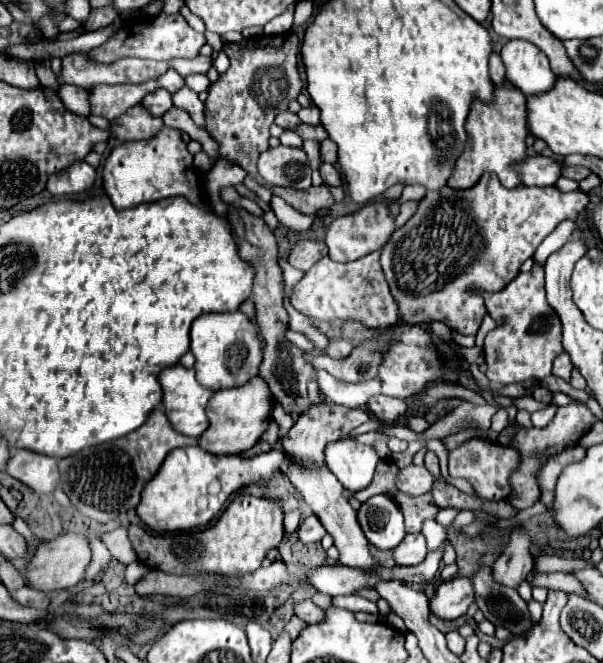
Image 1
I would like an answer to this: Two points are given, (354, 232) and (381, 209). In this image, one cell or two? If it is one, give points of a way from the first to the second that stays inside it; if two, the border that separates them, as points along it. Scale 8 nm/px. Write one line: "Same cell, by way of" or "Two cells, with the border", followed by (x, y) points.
Same cell, by way of (373, 231)

